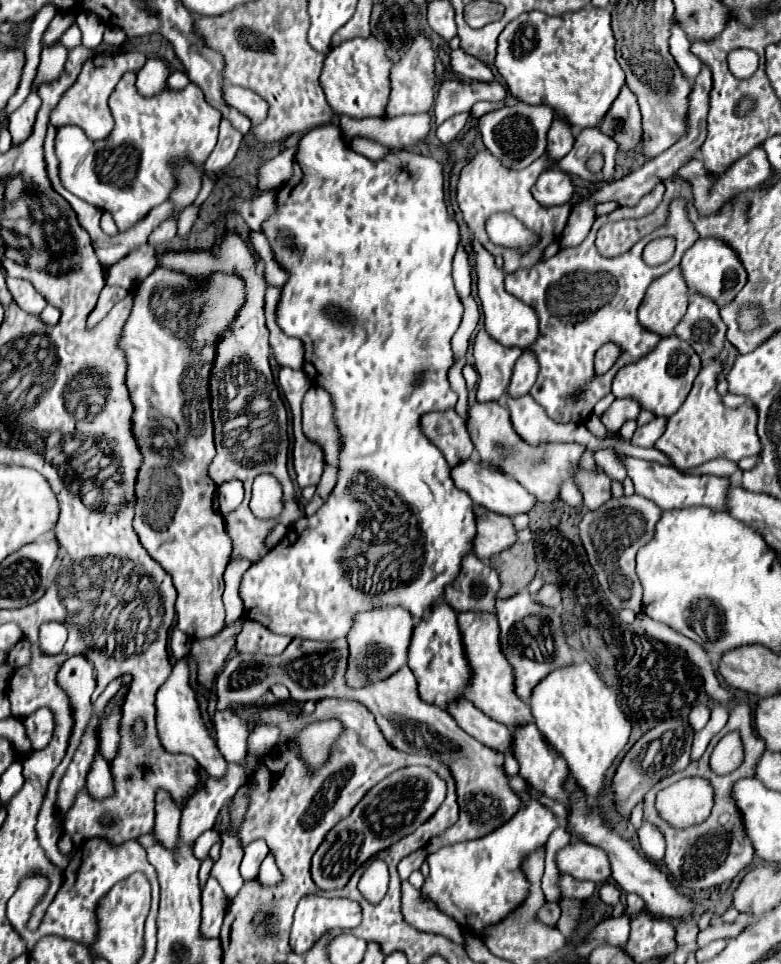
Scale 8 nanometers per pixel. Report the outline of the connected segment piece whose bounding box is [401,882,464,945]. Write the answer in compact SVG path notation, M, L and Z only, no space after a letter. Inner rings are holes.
M409 882L401 884L401 912L403 920L419 932L443 935L455 943L464 945L462 930L452 918L439 912L433 904L419 896L419 890Z

